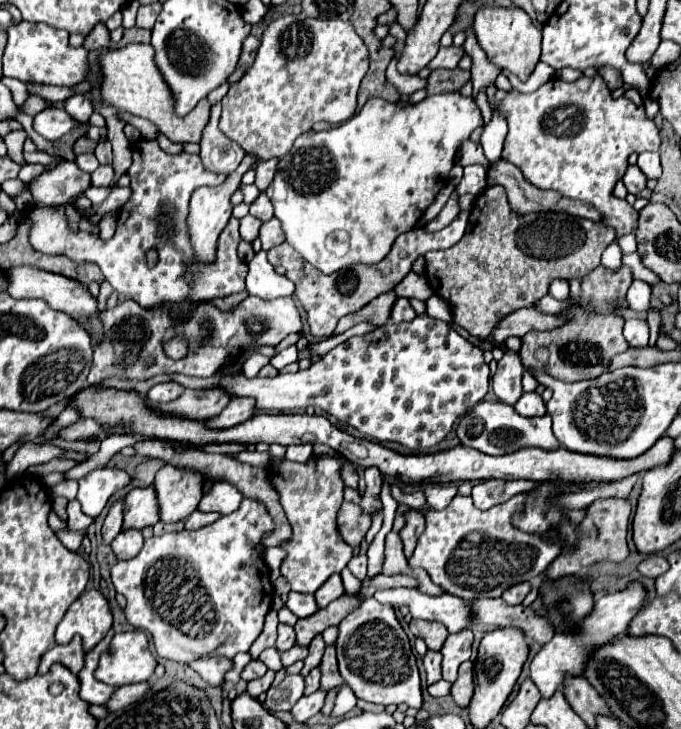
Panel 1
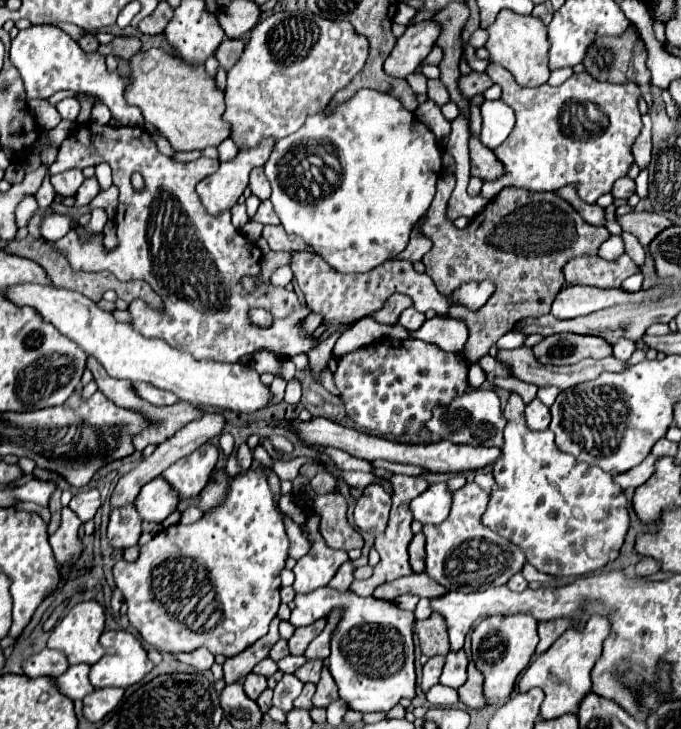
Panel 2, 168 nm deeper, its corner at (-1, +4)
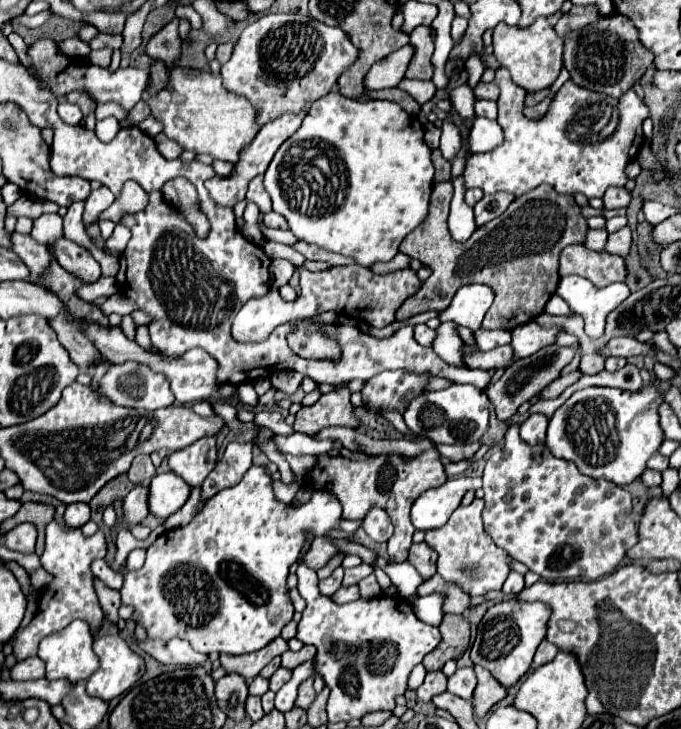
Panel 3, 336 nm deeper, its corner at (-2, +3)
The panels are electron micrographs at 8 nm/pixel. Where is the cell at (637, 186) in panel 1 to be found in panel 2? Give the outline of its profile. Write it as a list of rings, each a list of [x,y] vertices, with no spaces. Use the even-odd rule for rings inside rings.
[[[628,176],[616,180],[614,186],[612,186],[612,196],[614,196],[614,198],[624,198],[624,200],[628,200],[634,192],[636,192],[636,184],[634,184],[634,180],[628,178]]]

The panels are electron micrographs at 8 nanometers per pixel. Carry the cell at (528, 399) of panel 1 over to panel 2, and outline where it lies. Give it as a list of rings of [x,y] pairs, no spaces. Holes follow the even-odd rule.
[[[536,398],[526,406],[526,420],[530,430],[546,430],[550,424],[550,410]]]

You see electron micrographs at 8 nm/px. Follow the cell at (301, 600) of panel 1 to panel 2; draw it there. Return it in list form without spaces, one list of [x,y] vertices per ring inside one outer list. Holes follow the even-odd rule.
[[[316,588],[310,594],[296,594],[296,608],[290,624],[294,628],[308,626],[320,618],[328,618],[334,608],[342,610],[340,622],[332,632],[328,670],[338,686],[338,696],[356,712],[388,712],[402,698],[412,700],[416,688],[414,674],[414,612],[400,610],[394,602],[360,598],[354,592],[338,592],[332,588]]]

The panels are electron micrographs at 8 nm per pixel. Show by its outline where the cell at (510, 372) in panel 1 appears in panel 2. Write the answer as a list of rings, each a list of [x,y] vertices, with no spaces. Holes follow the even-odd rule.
[[[516,392],[510,394],[510,400],[504,408],[504,418],[506,428],[504,444],[500,448],[502,454],[492,464],[494,486],[490,502],[482,514],[482,524],[516,544],[524,552],[526,560],[544,574],[582,576],[600,570],[608,562],[616,560],[630,526],[630,514],[628,500],[622,488],[612,480],[612,474],[600,470],[598,466],[586,466],[584,462],[576,462],[570,454],[556,450],[552,430],[528,430],[524,418],[524,402]]]

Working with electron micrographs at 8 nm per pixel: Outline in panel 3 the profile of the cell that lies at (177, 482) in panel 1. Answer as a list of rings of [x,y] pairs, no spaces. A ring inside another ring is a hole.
[[[203,437],[193,445],[169,455],[169,469],[191,487],[201,485],[215,467],[215,437]]]

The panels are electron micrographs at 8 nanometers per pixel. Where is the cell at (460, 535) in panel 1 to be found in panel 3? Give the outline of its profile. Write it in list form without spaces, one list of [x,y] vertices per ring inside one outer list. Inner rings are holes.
[[[475,497],[471,505],[457,507],[457,511],[453,511],[453,515],[443,527],[425,533],[425,543],[431,549],[435,549],[439,555],[437,573],[445,581],[463,587],[463,591],[471,597],[485,595],[491,589],[501,589],[507,575],[511,573],[511,563],[513,563],[513,559],[509,559],[509,555],[503,549],[499,549],[485,533],[481,523],[481,511],[483,511],[483,499]]]

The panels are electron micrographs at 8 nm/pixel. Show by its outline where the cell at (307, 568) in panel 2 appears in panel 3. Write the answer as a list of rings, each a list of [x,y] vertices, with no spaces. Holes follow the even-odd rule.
[[[337,567],[327,579],[321,579],[319,581],[319,591],[323,595],[329,595],[331,597],[341,587],[341,579],[343,579],[343,567]]]

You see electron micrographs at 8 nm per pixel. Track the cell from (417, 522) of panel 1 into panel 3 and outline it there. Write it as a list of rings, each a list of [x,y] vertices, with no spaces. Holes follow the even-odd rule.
[[[413,543],[409,549],[409,563],[417,569],[417,573],[425,579],[435,575],[437,553],[427,547],[427,543]]]

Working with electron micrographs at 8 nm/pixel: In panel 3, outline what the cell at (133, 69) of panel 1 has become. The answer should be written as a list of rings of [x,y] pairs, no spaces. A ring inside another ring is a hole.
[[[167,67],[169,83],[155,95],[143,95],[151,107],[151,115],[163,125],[163,133],[179,143],[187,151],[207,153],[215,159],[235,163],[239,151],[257,135],[259,127],[255,123],[257,109],[241,95],[229,93],[221,77],[213,73],[189,69],[189,67]]]

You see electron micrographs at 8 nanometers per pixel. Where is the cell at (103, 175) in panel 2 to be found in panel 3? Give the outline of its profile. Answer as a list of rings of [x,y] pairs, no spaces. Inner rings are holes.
[[[101,185],[99,189],[93,189],[91,195],[85,201],[85,213],[83,213],[85,225],[97,221],[99,219],[99,213],[105,211],[113,201],[115,201],[115,197],[113,197],[113,193],[107,187]]]

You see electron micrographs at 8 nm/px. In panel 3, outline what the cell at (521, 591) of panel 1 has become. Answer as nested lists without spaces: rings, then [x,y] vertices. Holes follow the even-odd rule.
[[[511,571],[509,577],[507,577],[507,581],[503,583],[503,589],[501,589],[501,591],[503,591],[505,595],[511,595],[511,593],[519,593],[523,587],[525,587],[525,583],[523,583],[523,575]]]

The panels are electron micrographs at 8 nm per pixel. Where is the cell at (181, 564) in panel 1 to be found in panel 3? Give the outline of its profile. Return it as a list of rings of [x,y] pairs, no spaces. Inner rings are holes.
[[[251,467],[237,485],[213,495],[189,525],[169,529],[151,543],[145,565],[125,575],[121,603],[133,607],[131,619],[145,627],[151,639],[165,641],[181,637],[187,639],[195,651],[207,655],[213,651],[229,655],[253,653],[275,639],[293,619],[295,611],[285,579],[307,537],[323,537],[335,529],[351,535],[357,527],[361,527],[361,521],[341,519],[341,503],[337,503],[337,497],[329,491],[315,491],[313,499],[297,509],[285,507],[285,503],[273,495],[271,477],[263,467]]]

